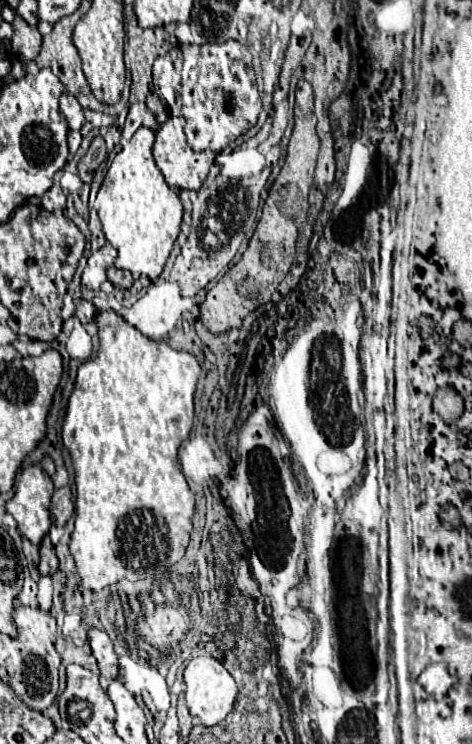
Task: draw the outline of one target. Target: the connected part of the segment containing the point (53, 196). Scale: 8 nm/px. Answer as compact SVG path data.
M59 170L55 176L53 176L53 186L41 196L41 204L45 210L49 212L63 212L63 206L65 206L65 194L59 186L59 180L63 176L63 170Z

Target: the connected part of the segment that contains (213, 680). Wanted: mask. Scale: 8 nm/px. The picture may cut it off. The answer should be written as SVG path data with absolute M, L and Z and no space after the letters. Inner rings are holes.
M199 656L189 660L185 668L185 684L187 684L187 706L191 714L199 716L203 726L215 726L225 720L225 716L231 712L235 696L237 696L237 684L233 676L223 668L223 664L213 656Z

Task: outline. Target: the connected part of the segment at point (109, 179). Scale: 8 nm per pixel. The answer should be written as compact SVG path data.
M139 128L113 158L95 200L103 234L119 252L115 268L125 268L131 274L145 274L149 278L157 278L161 274L183 218L183 204L179 196L167 186L161 170L155 166L151 154L153 142L155 132Z

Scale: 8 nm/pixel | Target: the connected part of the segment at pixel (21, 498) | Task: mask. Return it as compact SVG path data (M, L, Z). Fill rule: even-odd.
M27 466L15 486L15 496L7 502L7 512L17 520L21 536L39 546L51 528L53 482L39 466Z

